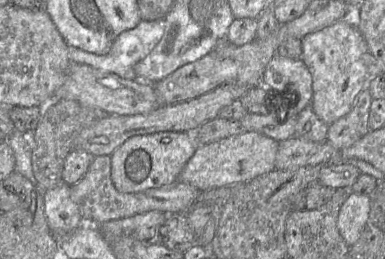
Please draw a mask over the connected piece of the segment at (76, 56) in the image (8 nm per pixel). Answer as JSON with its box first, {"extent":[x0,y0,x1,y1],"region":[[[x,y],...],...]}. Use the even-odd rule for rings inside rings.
{"extent":[68,20,165,79],"region":[[[141,20],[133,29],[121,32],[104,55],[68,46],[71,63],[89,65],[125,79],[136,79],[134,65],[143,60],[162,38],[165,20]]]}

